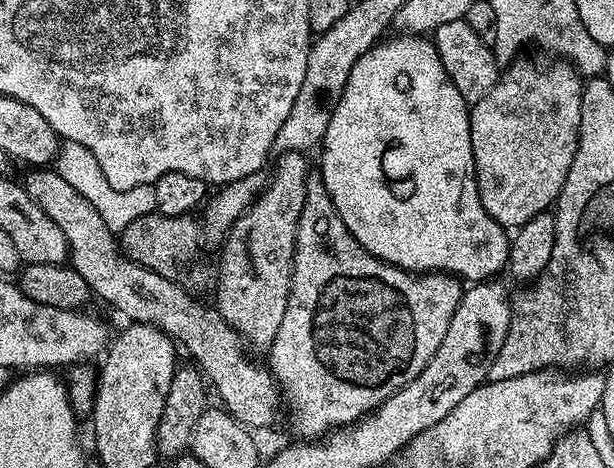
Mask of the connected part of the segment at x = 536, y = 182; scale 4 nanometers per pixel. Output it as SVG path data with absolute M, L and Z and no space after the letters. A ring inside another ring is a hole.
M515 60L501 71L496 85L484 100L470 106L470 139L476 164L476 180L480 204L501 226L519 228L543 211L555 205L566 183L568 168L578 147L580 104L583 79L571 63L554 60L551 66L537 70L530 62Z

